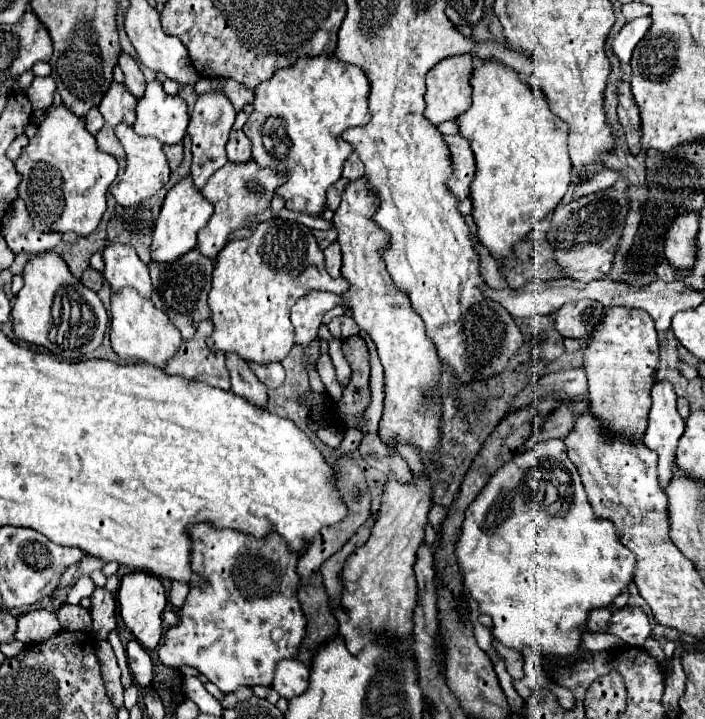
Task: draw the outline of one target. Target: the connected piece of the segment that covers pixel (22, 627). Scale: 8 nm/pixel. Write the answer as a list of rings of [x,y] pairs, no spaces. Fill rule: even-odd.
[[[32,610],[26,614],[18,616],[18,626],[16,626],[16,640],[24,644],[38,644],[46,642],[54,634],[62,630],[58,624],[58,618],[54,612],[48,610]]]

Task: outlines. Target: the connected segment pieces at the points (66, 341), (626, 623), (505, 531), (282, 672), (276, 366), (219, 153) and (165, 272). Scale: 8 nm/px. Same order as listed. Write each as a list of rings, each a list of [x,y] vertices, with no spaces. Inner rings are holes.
[[[54,252],[32,256],[22,272],[24,286],[16,294],[12,306],[12,324],[16,338],[44,346],[56,356],[66,356],[66,360],[80,360],[94,352],[104,338],[108,324],[108,314],[96,292],[88,290],[78,278],[72,276],[62,256]],[[58,290],[68,290],[66,296],[56,296]]]
[[[624,606],[620,610],[614,610],[606,634],[618,636],[628,646],[642,646],[650,636],[650,622],[642,608]]]
[[[546,440],[540,446],[536,446],[532,452],[526,454],[518,454],[516,458],[512,458],[510,462],[506,462],[490,480],[488,486],[484,486],[484,490],[478,494],[478,498],[472,502],[472,506],[468,506],[466,510],[466,518],[464,518],[464,526],[462,526],[462,534],[456,542],[456,558],[460,562],[460,570],[464,574],[464,584],[470,590],[472,598],[476,602],[480,602],[480,612],[482,614],[490,614],[494,620],[494,628],[492,634],[510,648],[516,650],[524,650],[524,646],[536,646],[542,654],[556,654],[556,656],[570,656],[576,654],[578,644],[582,640],[582,626],[586,626],[586,618],[588,612],[592,608],[604,608],[610,606],[612,600],[624,590],[628,588],[628,584],[632,582],[632,570],[636,568],[636,558],[634,554],[620,544],[618,534],[614,530],[614,524],[606,518],[598,518],[592,512],[592,506],[586,498],[584,486],[580,482],[580,474],[576,470],[576,466],[570,462],[568,454],[566,454],[566,446],[562,440]]]
[[[280,660],[276,664],[274,670],[274,680],[272,680],[272,688],[286,700],[290,700],[292,696],[304,694],[308,688],[308,674],[310,670],[298,662],[298,660]]]
[[[268,362],[268,364],[250,364],[252,372],[258,376],[260,382],[264,382],[268,388],[280,388],[284,382],[284,368],[280,362]]]
[[[214,90],[198,96],[188,124],[188,134],[192,138],[192,180],[198,190],[202,190],[208,178],[228,162],[224,146],[228,142],[228,134],[234,124],[234,118],[236,118],[236,110],[230,98],[222,90]]]
[[[190,250],[180,258],[180,262],[174,262],[172,266],[160,266],[156,262],[148,264],[150,268],[150,278],[152,278],[152,302],[156,308],[166,312],[170,322],[180,330],[184,340],[190,340],[198,328],[198,322],[210,318],[210,308],[208,308],[208,292],[210,292],[210,282],[212,282],[212,270],[214,262],[210,258],[204,258],[200,250]]]

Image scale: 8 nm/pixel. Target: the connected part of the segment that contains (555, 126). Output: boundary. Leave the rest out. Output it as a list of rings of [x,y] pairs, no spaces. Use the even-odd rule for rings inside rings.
[[[494,58],[484,60],[472,70],[470,86],[472,104],[464,114],[460,114],[460,118],[456,118],[456,124],[460,128],[460,136],[470,142],[472,154],[476,156],[476,174],[470,186],[470,198],[474,206],[472,216],[478,226],[478,240],[498,262],[506,262],[514,258],[512,246],[524,240],[538,220],[554,212],[570,186],[572,164],[566,150],[568,126],[564,126],[564,122],[552,114],[548,100],[542,94],[536,94],[518,78],[516,70]]]

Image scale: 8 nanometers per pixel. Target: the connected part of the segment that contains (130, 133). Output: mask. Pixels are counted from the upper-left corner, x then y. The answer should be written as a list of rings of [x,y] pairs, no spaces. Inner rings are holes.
[[[128,124],[116,126],[114,134],[116,134],[116,138],[120,140],[120,144],[124,146],[124,152],[126,152],[126,168],[124,168],[124,174],[120,176],[120,180],[110,186],[110,192],[112,192],[112,196],[116,198],[116,202],[118,202],[120,206],[134,206],[134,204],[142,202],[144,198],[154,196],[162,186],[168,184],[170,168],[168,168],[166,156],[164,156],[164,152],[162,152],[160,140],[138,136],[138,134],[132,130],[132,126],[128,126]]]

